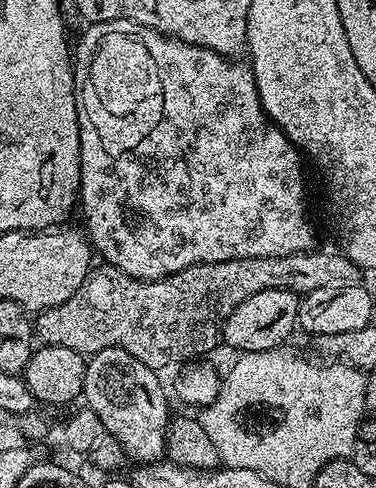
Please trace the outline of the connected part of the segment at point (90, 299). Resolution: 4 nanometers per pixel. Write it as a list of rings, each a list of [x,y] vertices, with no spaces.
[[[342,252],[316,253],[203,262],[168,278],[159,278],[157,282],[143,282],[141,278],[131,278],[117,266],[100,264],[88,271],[86,280],[70,300],[39,311],[34,334],[43,345],[74,348],[85,356],[102,352],[107,346],[117,346],[130,352],[134,360],[142,360],[142,364],[160,372],[171,362],[184,364],[207,355],[204,353],[208,346],[204,342],[215,334],[217,337],[217,327],[236,311],[242,300],[254,296],[254,292],[295,290],[309,294],[314,288],[357,281],[357,266]]]

